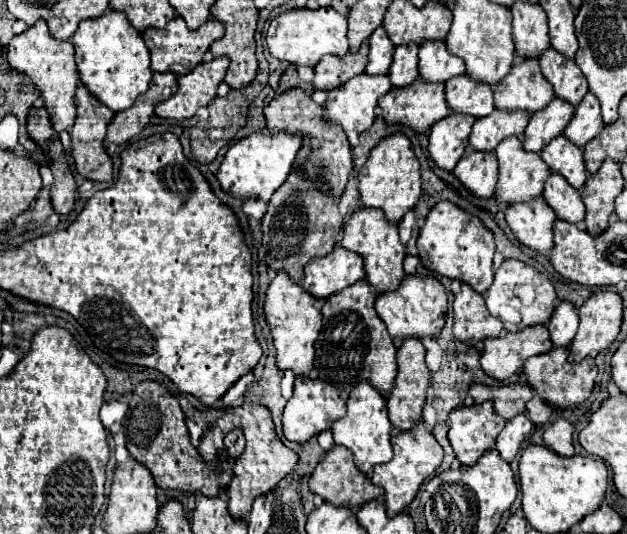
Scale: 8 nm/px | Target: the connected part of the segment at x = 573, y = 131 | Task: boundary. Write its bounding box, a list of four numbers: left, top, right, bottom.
[564,92,604,148]

